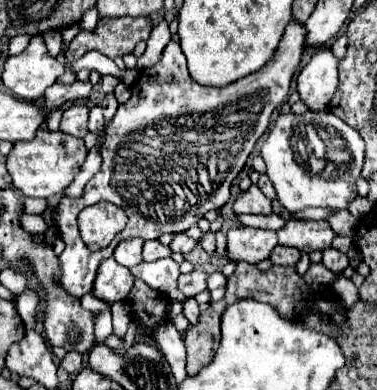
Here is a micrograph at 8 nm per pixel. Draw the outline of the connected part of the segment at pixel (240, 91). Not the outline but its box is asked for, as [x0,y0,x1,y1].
[57,22,305,298]

